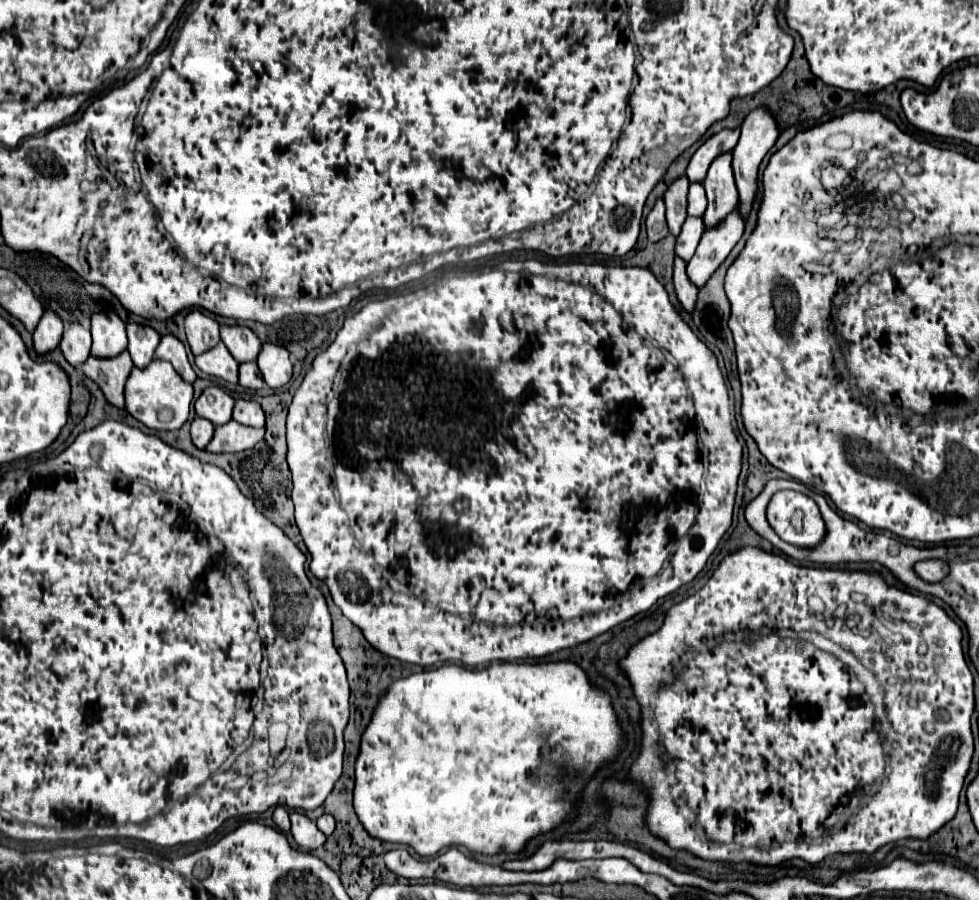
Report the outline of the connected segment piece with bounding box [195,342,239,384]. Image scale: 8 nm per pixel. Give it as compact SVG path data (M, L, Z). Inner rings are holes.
M219 342L215 348L211 348L211 352L203 352L203 356L197 356L195 362L205 374L213 374L231 384L237 384L239 362L231 356L231 352L227 350L227 346L223 342Z

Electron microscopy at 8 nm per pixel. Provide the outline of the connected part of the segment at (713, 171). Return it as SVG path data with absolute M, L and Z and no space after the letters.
M723 152L723 156L717 156L703 180L703 186L707 190L707 212L705 212L705 228L719 224L729 212L733 212L739 196L733 180L731 170L731 152Z

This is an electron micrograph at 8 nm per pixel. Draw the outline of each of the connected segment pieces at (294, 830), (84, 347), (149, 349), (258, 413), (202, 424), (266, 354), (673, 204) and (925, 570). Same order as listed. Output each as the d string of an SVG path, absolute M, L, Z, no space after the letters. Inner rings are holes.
M297 812L291 814L291 834L293 834L297 846L303 850L309 850L309 852L321 848L327 840L327 836L315 826L315 822L311 822L307 816L297 814Z
M67 324L59 348L69 364L81 366L89 358L89 350L91 350L89 330L83 324Z
M135 322L127 324L127 338L129 338L129 354L135 362L135 366L145 368L155 354L155 348L159 344L159 332L151 326L139 326Z
M239 398L233 408L233 420L245 426L265 426L265 412L257 402Z
M195 418L191 422L191 440L197 448L205 448L209 444L209 440L213 438L213 430L215 426L209 422L209 420L203 420L203 418Z
M265 342L261 352L259 352L257 364L259 364L259 370L263 374L263 380L271 388L281 388L291 378L291 360L289 360L287 348L283 348L283 346Z
M683 174L677 180L673 180L663 194L667 206L667 224L673 236L679 234L681 224L687 218L687 188L689 188L689 180Z
M925 560L915 566L915 572L927 582L939 582L947 576L949 568L945 568L945 562L941 560Z

